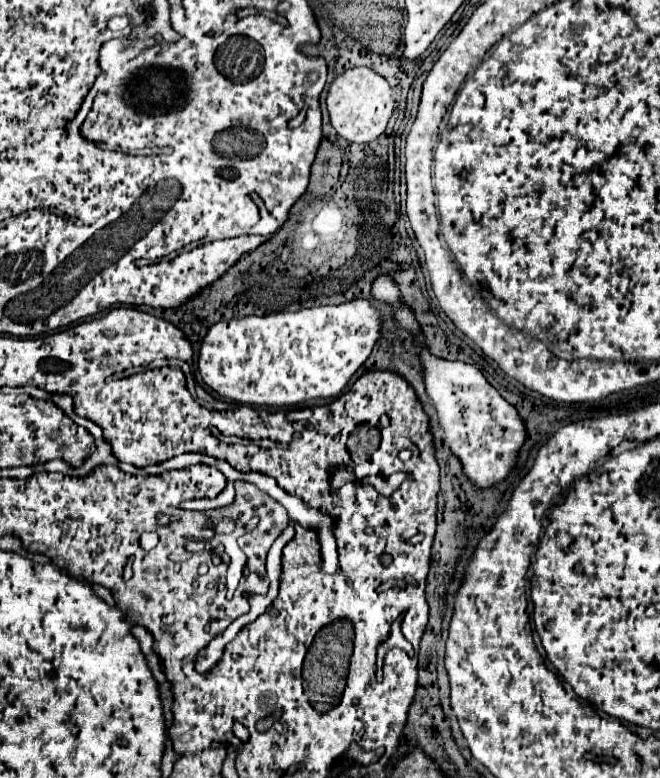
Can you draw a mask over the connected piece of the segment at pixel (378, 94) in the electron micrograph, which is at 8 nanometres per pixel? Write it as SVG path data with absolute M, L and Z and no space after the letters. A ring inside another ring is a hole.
M362 66L348 69L346 73L334 79L326 103L332 127L338 131L340 137L352 143L368 143L374 141L380 133L384 133L394 109L392 89L388 81L382 75L374 73L371 68Z

